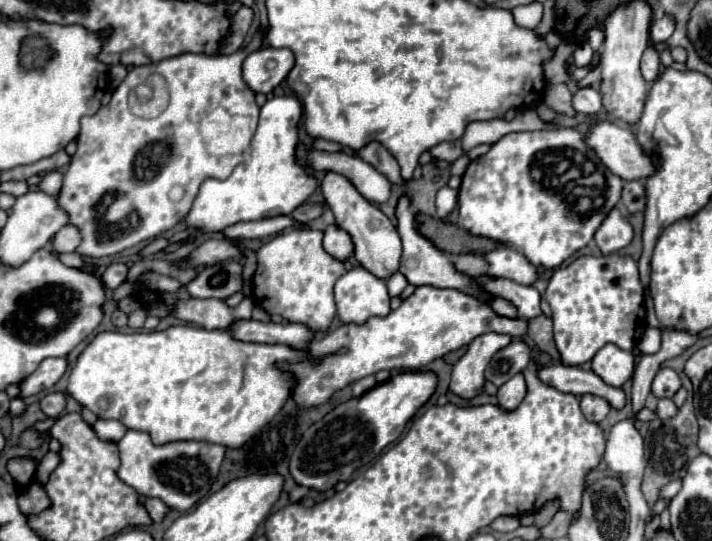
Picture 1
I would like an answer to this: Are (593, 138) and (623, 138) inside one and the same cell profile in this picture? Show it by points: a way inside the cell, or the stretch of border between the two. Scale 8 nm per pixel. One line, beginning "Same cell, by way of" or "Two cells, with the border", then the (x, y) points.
Same cell, by way of (616, 135)

